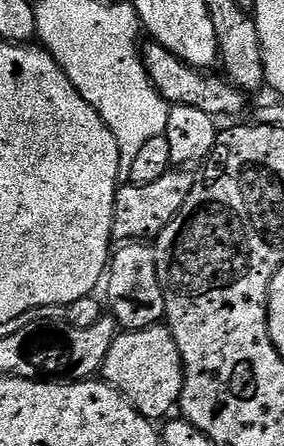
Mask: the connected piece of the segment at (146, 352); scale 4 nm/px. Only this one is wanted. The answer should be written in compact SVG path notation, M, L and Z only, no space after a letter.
M166 325L147 327L144 331L120 330L109 348L109 357L105 357L101 375L109 386L122 391L127 400L152 421L166 420L172 414L170 411L174 412L179 406L183 362L177 341L173 341L173 333Z

